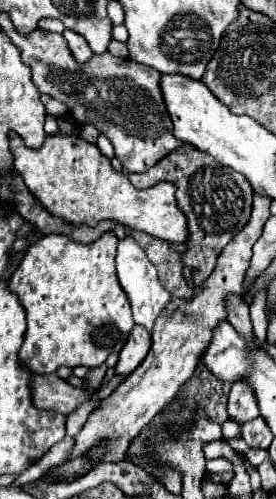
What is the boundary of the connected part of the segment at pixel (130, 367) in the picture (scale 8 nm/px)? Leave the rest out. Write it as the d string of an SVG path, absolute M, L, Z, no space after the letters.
M135 325L127 343L125 343L125 347L119 353L115 375L117 377L131 375L135 371L135 367L145 359L149 347L151 347L151 335L147 331L143 331L143 327Z

